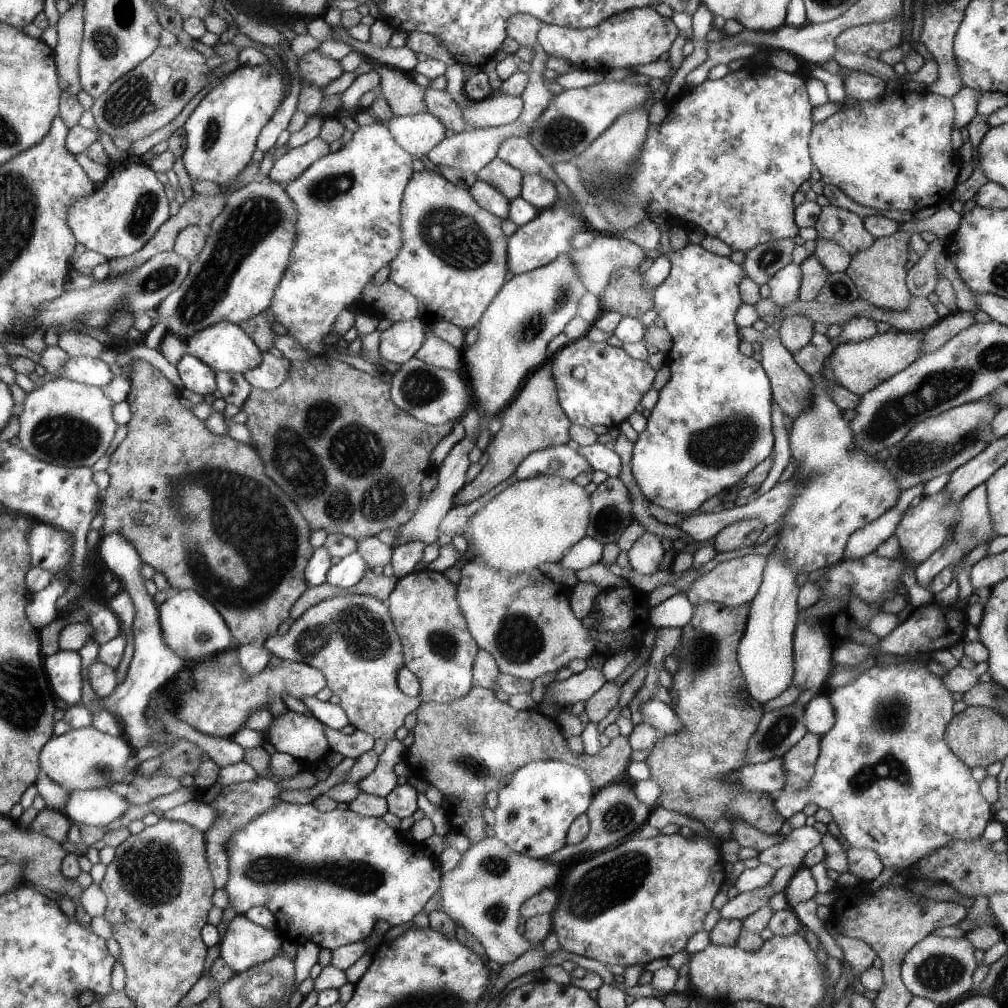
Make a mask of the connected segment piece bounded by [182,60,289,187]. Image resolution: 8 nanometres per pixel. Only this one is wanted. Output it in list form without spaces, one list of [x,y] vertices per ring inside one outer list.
[[[268,60],[261,66],[241,65],[215,88],[212,88],[184,124],[186,149],[183,163],[186,172],[194,181],[210,181],[226,185],[239,177],[247,168],[256,148],[256,136],[283,98],[289,93],[284,90],[282,66]]]

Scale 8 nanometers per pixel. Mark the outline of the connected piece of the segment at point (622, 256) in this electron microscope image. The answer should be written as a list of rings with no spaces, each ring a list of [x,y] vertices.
[[[599,233],[589,247],[570,252],[583,285],[598,298],[616,268],[636,268],[648,257],[636,243],[604,233]]]

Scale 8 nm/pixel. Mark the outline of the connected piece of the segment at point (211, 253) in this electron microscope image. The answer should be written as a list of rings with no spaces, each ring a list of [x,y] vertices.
[[[259,179],[248,183],[243,188],[226,195],[228,202],[224,205],[222,212],[216,216],[212,221],[211,230],[207,237],[207,242],[202,252],[198,257],[192,260],[188,274],[182,281],[182,284],[171,292],[156,309],[158,317],[155,322],[162,320],[168,324],[167,333],[179,334],[184,340],[192,336],[194,333],[198,333],[199,330],[206,329],[207,326],[214,325],[220,321],[233,322],[239,325],[239,322],[247,321],[249,318],[255,317],[258,313],[262,313],[264,309],[268,309],[271,302],[274,301],[275,290],[279,285],[279,280],[282,280],[283,274],[289,265],[289,258],[292,254],[292,249],[295,245],[296,238],[296,223],[299,217],[296,203],[291,199],[291,195],[287,193],[286,186],[281,183],[274,182],[269,179]]]

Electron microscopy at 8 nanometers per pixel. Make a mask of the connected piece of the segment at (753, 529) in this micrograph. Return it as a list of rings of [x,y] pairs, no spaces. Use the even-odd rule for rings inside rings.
[[[742,519],[725,526],[715,534],[717,552],[748,548],[754,545],[766,525],[760,519]]]

